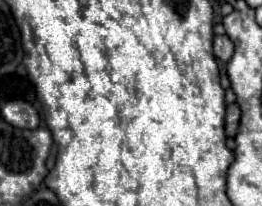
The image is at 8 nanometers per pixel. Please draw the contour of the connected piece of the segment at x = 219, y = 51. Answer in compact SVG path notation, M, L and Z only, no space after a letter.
M216 35L214 37L214 55L222 61L228 61L234 53L234 45L226 35Z

